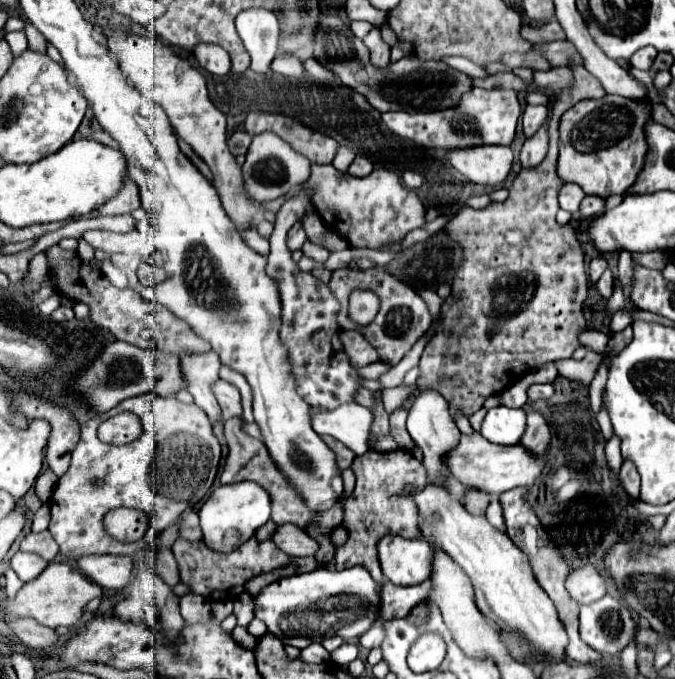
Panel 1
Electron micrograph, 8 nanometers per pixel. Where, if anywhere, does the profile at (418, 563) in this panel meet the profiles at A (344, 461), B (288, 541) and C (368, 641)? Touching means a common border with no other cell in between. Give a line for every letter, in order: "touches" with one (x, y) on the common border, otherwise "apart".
A: apart
B: apart
C: apart

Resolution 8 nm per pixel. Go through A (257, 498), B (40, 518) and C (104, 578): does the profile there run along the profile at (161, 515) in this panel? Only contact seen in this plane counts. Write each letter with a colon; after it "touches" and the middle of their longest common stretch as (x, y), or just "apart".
A: touches (206, 497)
B: touches (50, 516)
C: touches (104, 554)

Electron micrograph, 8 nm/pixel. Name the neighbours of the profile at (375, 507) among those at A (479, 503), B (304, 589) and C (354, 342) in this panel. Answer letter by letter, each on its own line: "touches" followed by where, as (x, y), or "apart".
A: apart
B: touches (361, 566)
C: apart

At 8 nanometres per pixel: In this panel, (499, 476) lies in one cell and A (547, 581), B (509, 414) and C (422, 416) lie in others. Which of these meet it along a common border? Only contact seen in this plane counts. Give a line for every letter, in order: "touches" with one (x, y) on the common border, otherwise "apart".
A: touches (513, 488)
B: touches (494, 442)
C: touches (447, 453)

